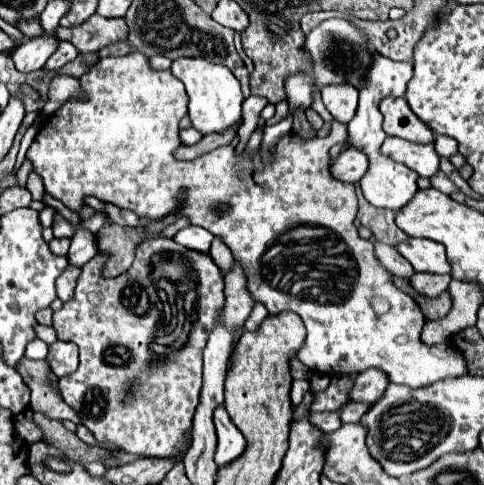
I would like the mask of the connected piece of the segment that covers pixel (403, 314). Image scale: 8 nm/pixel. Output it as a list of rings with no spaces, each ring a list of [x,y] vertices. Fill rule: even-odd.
[[[143,53],[99,59],[79,81],[87,101],[65,103],[41,125],[27,151],[27,159],[41,177],[47,195],[59,199],[77,215],[87,205],[85,197],[97,197],[119,209],[133,211],[143,219],[143,225],[177,213],[177,217],[187,217],[191,225],[199,225],[219,237],[231,249],[233,259],[241,263],[253,301],[263,303],[269,315],[293,311],[303,319],[307,337],[295,357],[313,373],[347,375],[375,367],[385,371],[393,383],[413,389],[445,377],[467,375],[465,359],[455,347],[449,343],[433,347],[421,343],[419,335],[425,317],[419,305],[391,283],[393,275],[375,257],[373,243],[359,237],[353,223],[357,215],[355,185],[345,185],[329,175],[329,149],[347,139],[347,127],[333,121],[319,91],[313,92],[311,108],[333,125],[331,133],[325,139],[301,139],[295,133],[287,133],[271,149],[273,161],[263,165],[261,149],[255,155],[249,155],[247,149],[237,155],[233,145],[213,149],[193,161],[175,159],[175,151],[183,145],[179,139],[179,121],[187,113],[187,93],[169,69],[153,69],[149,57]],[[377,299],[387,301],[385,313],[373,309]]]

